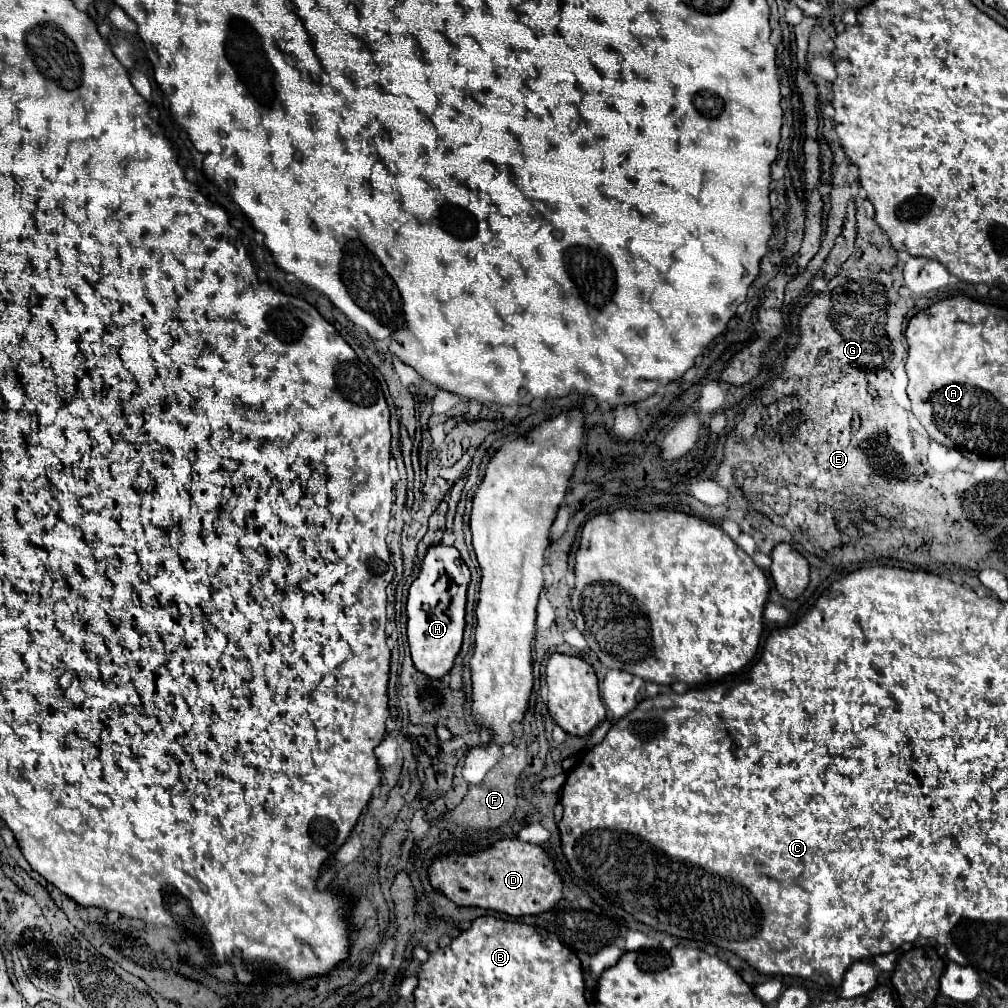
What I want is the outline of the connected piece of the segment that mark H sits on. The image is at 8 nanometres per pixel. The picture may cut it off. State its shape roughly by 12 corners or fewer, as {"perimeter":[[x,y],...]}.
{"perimeter":[[428,549],[408,595],[412,661],[444,677],[460,651],[470,571]]}

